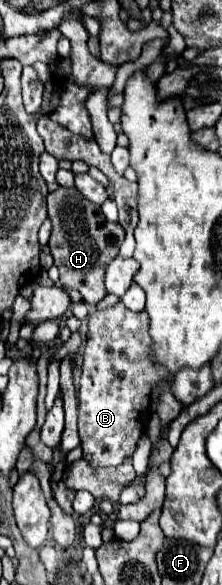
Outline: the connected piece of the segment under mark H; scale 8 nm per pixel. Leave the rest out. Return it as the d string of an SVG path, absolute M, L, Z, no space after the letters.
M58 187L56 191L48 193L46 199L48 219L52 223L50 253L60 271L60 281L66 289L80 291L84 303L96 305L102 297L106 297L104 271L106 265L118 255L118 245L124 241L124 229L108 223L102 209L96 207L96 203L88 203L88 199L84 199L76 187Z

